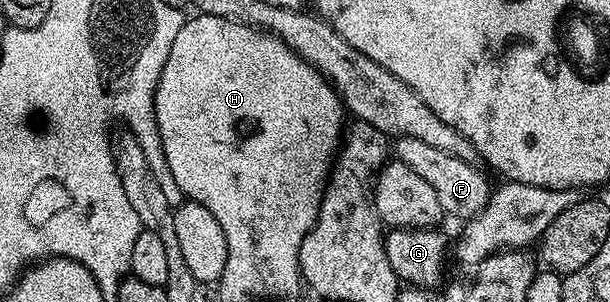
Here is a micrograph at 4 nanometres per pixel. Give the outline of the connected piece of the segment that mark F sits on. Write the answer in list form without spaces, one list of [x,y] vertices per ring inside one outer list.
[[[396,137],[393,141],[394,160],[405,163],[412,171],[417,171],[441,202],[444,214],[450,217],[470,219],[478,215],[489,203],[493,192],[493,185],[487,182],[488,174],[478,164],[470,165],[465,159],[457,159],[457,155],[449,155],[445,151],[437,151],[437,147],[429,147],[429,143],[421,143],[421,139]]]

